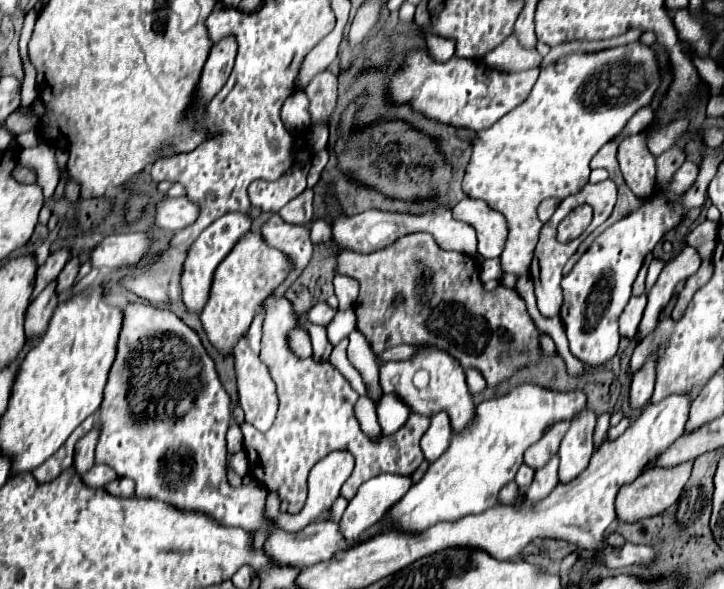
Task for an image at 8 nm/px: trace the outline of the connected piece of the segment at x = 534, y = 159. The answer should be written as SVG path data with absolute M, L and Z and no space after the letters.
M639 42L593 54L573 54L543 68L525 102L507 112L489 130L477 132L477 138L473 140L473 156L463 180L463 190L469 198L481 198L505 214L509 224L509 238L501 254L501 264L505 266L507 274L529 274L533 250L543 226L537 218L539 202L551 196L567 198L577 194L589 182L591 158L605 142L623 130L637 108L651 102L657 86L659 74L655 50Z

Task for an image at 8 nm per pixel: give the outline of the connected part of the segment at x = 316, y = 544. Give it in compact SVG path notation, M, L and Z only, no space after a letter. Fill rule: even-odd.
M127 304L123 310L123 328L119 334L115 362L109 370L109 380L105 386L105 398L99 406L99 442L95 448L95 462L109 464L117 476L131 478L135 482L135 494L139 498L153 498L167 502L179 510L201 512L219 522L221 526L239 526L249 534L265 532L267 540L263 544L263 554L277 566L297 566L305 568L313 562L331 558L341 546L349 542L341 536L339 526L333 522L313 522L301 532L289 534L265 516L267 490L265 486L243 486L233 488L227 482L227 448L225 434L233 420L231 398L223 390L215 364L205 352L199 336L185 326L171 310L153 308L149 304ZM179 460L179 468L169 468L169 464Z

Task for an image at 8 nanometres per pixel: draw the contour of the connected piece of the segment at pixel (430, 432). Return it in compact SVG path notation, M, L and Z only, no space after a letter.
M439 412L431 416L431 426L421 438L421 450L429 462L437 460L449 446L451 440L451 426L447 412Z

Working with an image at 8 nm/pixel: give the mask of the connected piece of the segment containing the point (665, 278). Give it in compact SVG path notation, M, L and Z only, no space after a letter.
M685 246L679 256L675 256L673 260L669 260L665 264L663 272L657 278L657 284L647 294L649 302L647 302L647 308L645 308L645 314L643 314L635 340L643 340L653 330L653 326L657 324L661 310L667 306L675 286L679 282L687 280L689 276L693 276L699 270L699 266L701 266L701 258L699 258L697 250L693 250L691 246Z

